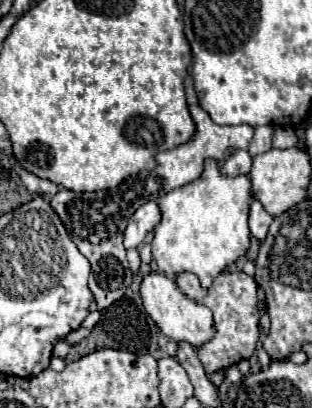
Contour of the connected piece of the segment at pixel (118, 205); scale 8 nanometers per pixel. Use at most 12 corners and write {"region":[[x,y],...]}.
{"region":[[189,107],[195,137],[117,189],[51,197],[91,261],[99,309],[131,285],[123,231],[139,205],[247,149],[251,125]]}

